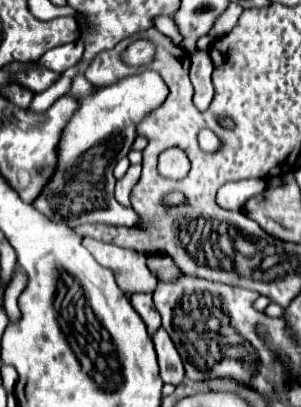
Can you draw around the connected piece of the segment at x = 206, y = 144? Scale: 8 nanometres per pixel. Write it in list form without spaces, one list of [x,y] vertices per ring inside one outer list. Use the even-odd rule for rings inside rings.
[[[204,129],[204,131],[198,133],[198,145],[200,145],[200,149],[204,149],[204,151],[216,151],[218,145],[220,145],[220,141],[218,141],[218,137],[216,137],[212,131]]]

